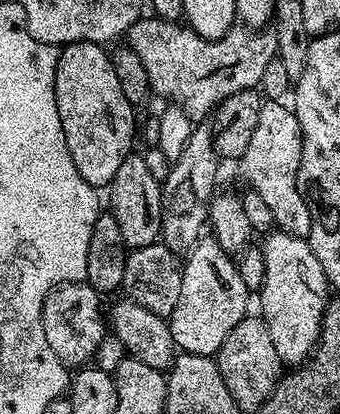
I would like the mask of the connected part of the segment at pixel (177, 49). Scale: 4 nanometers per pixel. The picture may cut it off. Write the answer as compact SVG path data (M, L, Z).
M141 17L127 31L127 46L142 61L153 92L168 99L164 101L171 106L181 107L193 121L207 120L230 93L259 88L266 65L276 58L276 33L272 29L236 25L220 39L203 39L187 25L151 18Z

